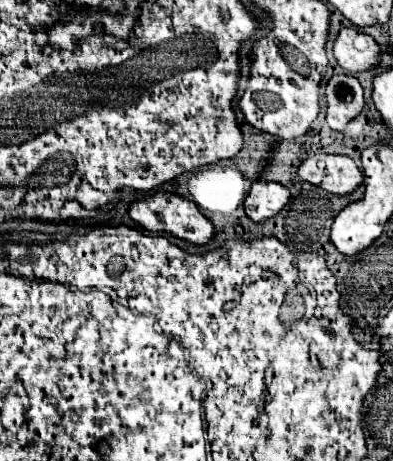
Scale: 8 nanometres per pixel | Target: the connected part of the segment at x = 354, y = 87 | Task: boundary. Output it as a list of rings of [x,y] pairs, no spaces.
[[[337,73],[325,85],[327,123],[335,131],[343,131],[345,123],[361,113],[365,99],[363,87],[353,75]]]

